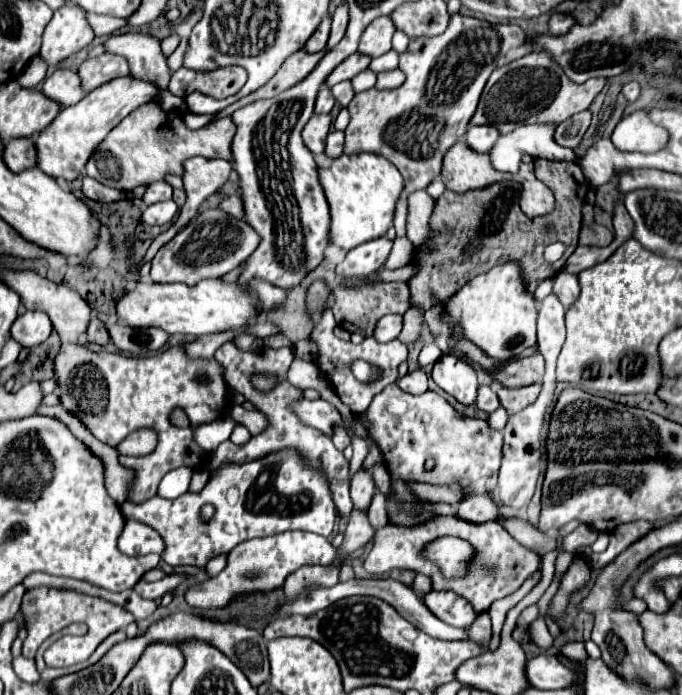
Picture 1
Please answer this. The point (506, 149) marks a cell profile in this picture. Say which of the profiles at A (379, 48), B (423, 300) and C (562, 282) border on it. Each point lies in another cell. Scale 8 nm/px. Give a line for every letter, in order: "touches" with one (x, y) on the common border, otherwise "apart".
A: apart
B: touches (556, 160)
C: apart

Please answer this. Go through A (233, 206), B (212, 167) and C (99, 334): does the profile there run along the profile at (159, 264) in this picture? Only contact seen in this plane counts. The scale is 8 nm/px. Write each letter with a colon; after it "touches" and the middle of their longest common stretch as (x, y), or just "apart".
A: touches (230, 214)
B: touches (172, 236)
C: apart

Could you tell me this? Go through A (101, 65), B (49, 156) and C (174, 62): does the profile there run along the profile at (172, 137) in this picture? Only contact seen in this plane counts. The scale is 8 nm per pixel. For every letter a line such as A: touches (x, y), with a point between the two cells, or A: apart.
A: apart
B: touches (124, 118)
C: apart

